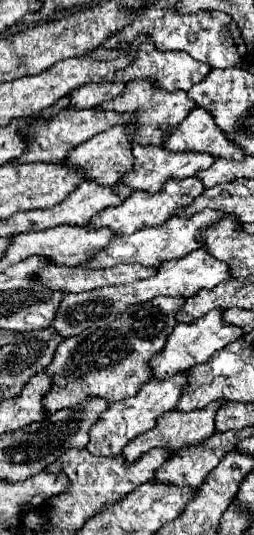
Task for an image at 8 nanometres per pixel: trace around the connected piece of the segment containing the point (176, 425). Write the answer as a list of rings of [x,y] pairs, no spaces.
[[[216,400],[212,404],[208,404],[206,408],[200,408],[200,410],[190,410],[190,412],[182,412],[182,410],[168,410],[164,412],[158,420],[156,420],[156,426],[140,436],[136,436],[134,440],[130,440],[130,444],[124,448],[122,456],[132,462],[136,458],[140,458],[140,454],[152,450],[152,448],[166,448],[170,452],[178,452],[180,446],[192,446],[192,444],[198,444],[198,442],[204,442],[206,438],[210,438],[214,432],[216,432],[216,426],[214,426],[214,416],[218,412],[218,408],[224,404],[224,400]]]

